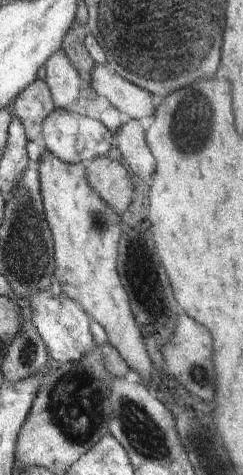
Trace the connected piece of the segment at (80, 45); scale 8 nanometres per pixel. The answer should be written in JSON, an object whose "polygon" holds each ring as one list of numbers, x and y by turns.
{"polygon":[[75,22,68,29,67,36,64,37,62,49,64,54,68,56,68,60,72,62,72,66,76,68,82,83,84,82,88,88,91,87,91,74,95,68,95,59,92,58,90,51,87,49,86,40,90,34,89,25,81,25]]}

